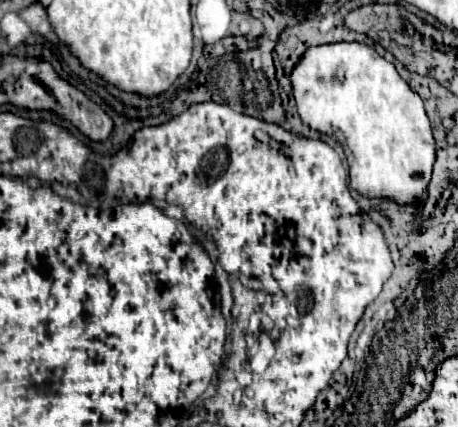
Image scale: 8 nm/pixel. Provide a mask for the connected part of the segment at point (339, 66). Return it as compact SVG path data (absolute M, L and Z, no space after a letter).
M334 42L308 48L290 74L294 100L302 122L342 144L350 166L350 184L366 196L388 196L400 204L422 202L432 174L436 142L422 98L400 78L394 64L362 42Z

